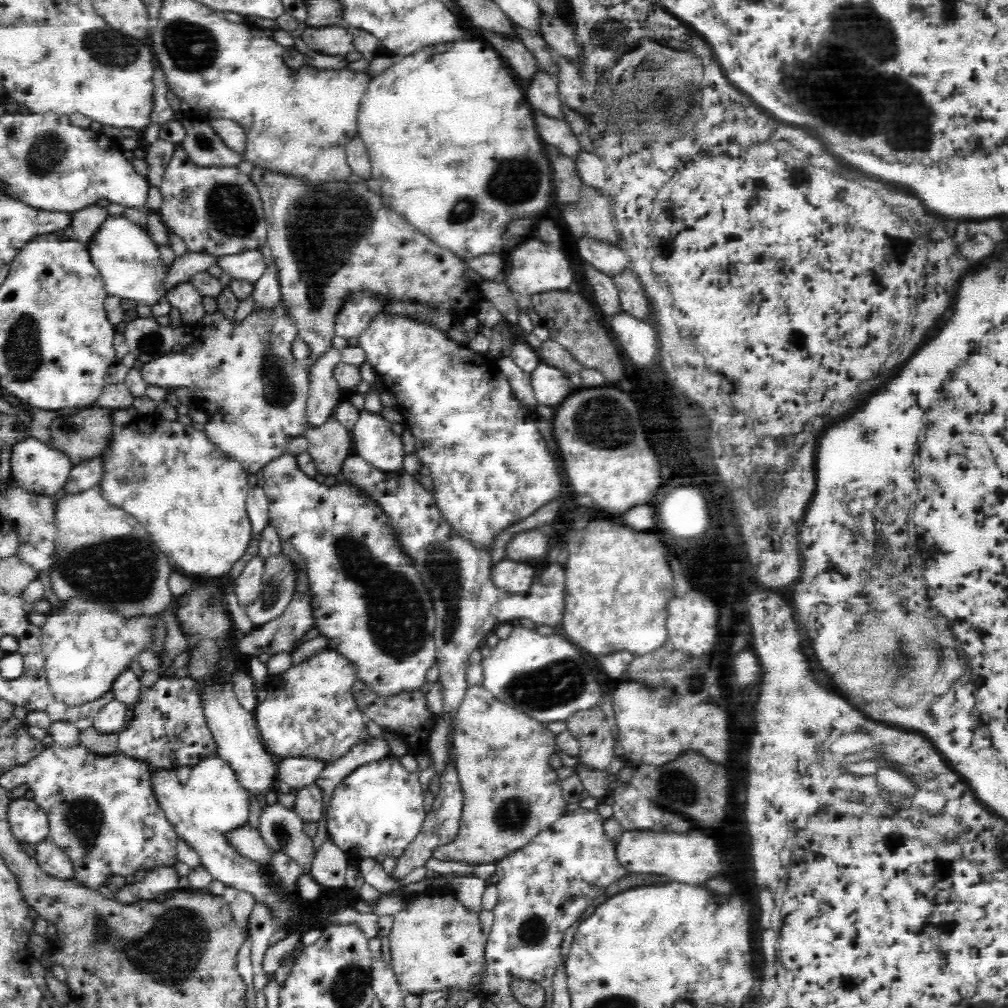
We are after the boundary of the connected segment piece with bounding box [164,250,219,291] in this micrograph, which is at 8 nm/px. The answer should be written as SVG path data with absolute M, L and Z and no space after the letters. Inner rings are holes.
M186 250L182 256L176 257L168 267L167 278L164 280L166 291L178 284L188 283L196 274L210 269L219 256L208 251Z

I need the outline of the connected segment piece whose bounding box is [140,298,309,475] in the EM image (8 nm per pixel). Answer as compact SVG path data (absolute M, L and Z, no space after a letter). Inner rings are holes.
M281 298L272 312L252 312L240 326L232 326L230 318L222 318L220 312L205 314L187 327L194 336L194 346L186 348L182 354L162 354L152 362L144 363L142 378L147 385L162 388L186 387L192 391L197 404L208 416L206 436L230 459L236 460L250 475L257 474L264 466L288 453L290 439L304 435L307 421L307 400L309 372L291 353L291 344L298 338L294 318L290 315L290 305Z

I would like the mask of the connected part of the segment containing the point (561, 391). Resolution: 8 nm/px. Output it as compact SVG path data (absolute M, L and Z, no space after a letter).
M546 363L538 364L529 375L538 405L556 407L575 390L567 374Z

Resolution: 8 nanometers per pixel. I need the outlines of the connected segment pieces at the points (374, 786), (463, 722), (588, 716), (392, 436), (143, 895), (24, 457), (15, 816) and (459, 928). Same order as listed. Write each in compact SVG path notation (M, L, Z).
M392 755L384 760L362 764L353 770L335 788L330 806L326 810L327 832L333 838L335 845L353 859L376 858L378 854L398 858L415 839L426 818L423 804L424 794L418 776L418 772L404 770L399 759Z
M482 685L467 688L455 716L454 757L457 775L463 792L463 810L459 830L452 842L436 846L431 854L444 862L466 862L468 864L490 864L526 846L539 832L551 827L567 814L561 790L561 780L550 767L550 755L556 752L555 734L545 723L538 722L524 711L504 704L490 694Z
M600 706L578 711L568 717L566 723L572 736L578 739L580 762L584 763L585 768L606 772L615 756L615 740Z
M362 409L350 431L353 453L377 470L392 473L403 470L406 452L401 436L396 435L390 426L391 422L381 415Z
M156 866L146 871L141 881L134 881L114 892L115 898L125 904L156 898L158 894L171 893L172 890L178 889L179 878L174 866Z
M34 437L24 438L16 443L11 452L10 467L15 472L15 478L23 488L29 488L34 492L40 492L44 496L57 496L68 481L72 471L72 462L68 456L58 448L50 447Z
M31 796L17 798L7 808L12 834L21 843L39 844L49 836L47 814Z
M418 896L412 898L404 910L393 916L393 925L387 934L390 939L390 962L397 977L397 982L407 994L414 994L419 998L426 992L448 990L454 986L454 991L464 990L476 982L476 978L484 978L484 970L488 970L486 961L486 940L480 930L478 911L468 909L458 897L454 896Z

